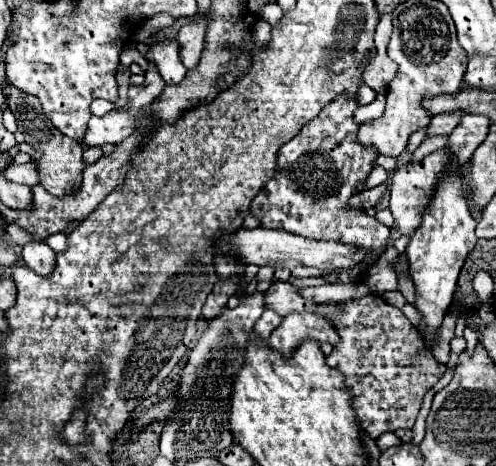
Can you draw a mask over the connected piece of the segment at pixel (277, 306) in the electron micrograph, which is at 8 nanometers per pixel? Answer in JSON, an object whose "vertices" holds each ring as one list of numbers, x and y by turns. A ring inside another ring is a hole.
{"vertices":[[273,281,271,287,265,291,265,309,271,309,281,317,287,317,289,313,305,313,307,303,315,301,301,297,291,283]]}

